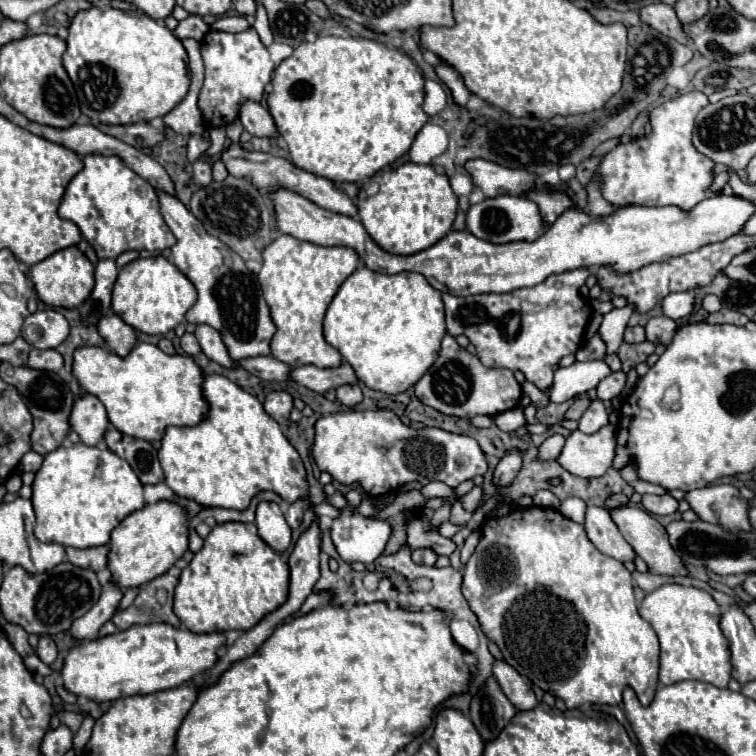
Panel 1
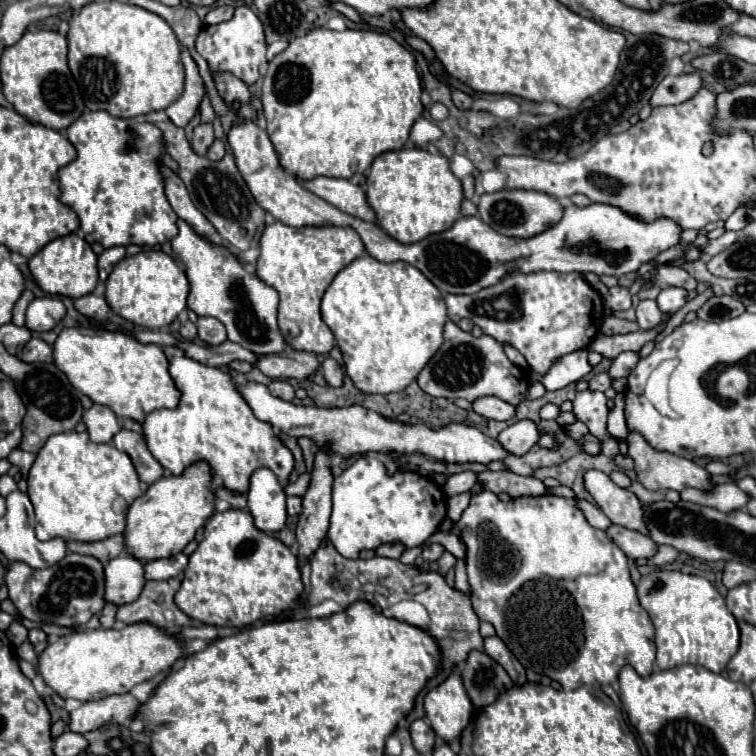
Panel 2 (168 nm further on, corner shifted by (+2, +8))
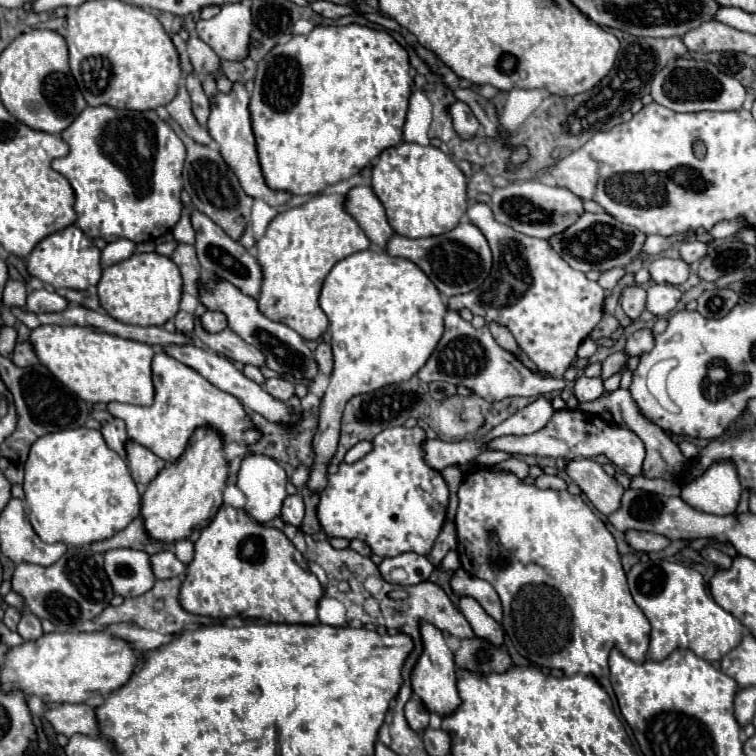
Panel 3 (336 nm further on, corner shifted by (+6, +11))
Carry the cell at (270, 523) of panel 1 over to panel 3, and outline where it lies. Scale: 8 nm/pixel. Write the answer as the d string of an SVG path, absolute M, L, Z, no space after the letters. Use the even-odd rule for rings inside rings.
M247 455L241 461L237 483L247 497L245 511L259 523L267 523L281 513L287 497L287 473L267 455Z

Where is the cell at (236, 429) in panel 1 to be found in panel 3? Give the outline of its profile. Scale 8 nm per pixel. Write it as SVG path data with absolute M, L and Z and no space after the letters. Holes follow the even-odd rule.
M159 351L151 363L153 369L153 385L155 385L155 401L149 407L141 405L127 405L127 403L109 403L107 411L113 417L119 417L127 425L127 435L131 441L151 449L165 461L175 461L187 447L189 437L201 425L215 427L225 443L237 441L239 445L255 443L261 435L253 429L249 415L245 413L243 405L229 393L211 385L205 377L201 377L191 367L179 363L177 359L169 357L167 353Z

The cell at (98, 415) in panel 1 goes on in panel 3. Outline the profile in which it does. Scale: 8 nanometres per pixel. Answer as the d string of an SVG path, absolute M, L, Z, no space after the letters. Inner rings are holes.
M113 419L111 423L103 423L103 429L101 429L107 445L119 453L121 459L127 459L127 449L125 449L125 443L127 443L127 433L125 433L125 423L121 419Z

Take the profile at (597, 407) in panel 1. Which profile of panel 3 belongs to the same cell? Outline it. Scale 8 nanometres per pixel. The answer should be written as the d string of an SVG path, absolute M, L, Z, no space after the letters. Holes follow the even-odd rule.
M577 377L575 379L575 387L573 387L573 393L579 401L595 401L597 397L601 397L603 393L603 381L599 377Z

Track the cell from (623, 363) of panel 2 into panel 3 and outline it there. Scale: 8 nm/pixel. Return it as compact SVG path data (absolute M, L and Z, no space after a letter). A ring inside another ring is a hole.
M639 329L635 331L629 339L627 339L627 345L625 345L625 353L629 357L635 357L635 355L643 355L647 351L651 351L655 345L655 337L653 337L653 331L651 329Z

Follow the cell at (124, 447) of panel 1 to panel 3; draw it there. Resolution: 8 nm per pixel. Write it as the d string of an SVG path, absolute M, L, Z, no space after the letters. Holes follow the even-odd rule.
M127 441L127 461L133 479L143 485L149 485L151 479L165 467L163 459L159 459L147 447L133 441Z

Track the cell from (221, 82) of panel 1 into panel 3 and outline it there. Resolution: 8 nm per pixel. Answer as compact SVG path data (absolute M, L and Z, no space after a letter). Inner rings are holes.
M247 3L223 5L213 19L197 21L197 33L221 59L241 61L249 47L251 7Z

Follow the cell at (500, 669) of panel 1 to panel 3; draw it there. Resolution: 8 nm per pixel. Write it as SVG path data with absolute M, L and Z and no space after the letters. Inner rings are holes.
M461 597L459 599L459 609L465 615L465 619L469 621L469 625L473 627L477 637L483 637L487 641L491 641L493 645L503 645L503 629L501 625L487 615L487 611L471 597Z

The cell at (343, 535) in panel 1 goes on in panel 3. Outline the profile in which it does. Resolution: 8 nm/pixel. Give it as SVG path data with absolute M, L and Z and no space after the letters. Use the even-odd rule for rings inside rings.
M419 425L411 429L391 427L373 437L373 449L363 459L355 461L353 465L339 465L339 471L327 477L327 487L321 491L321 501L317 507L317 517L325 533L329 537L361 539L379 557L395 557L405 551L427 555L431 551L431 545L435 545L435 537L439 535L445 523L449 487L441 473L425 463L425 439L427 435Z

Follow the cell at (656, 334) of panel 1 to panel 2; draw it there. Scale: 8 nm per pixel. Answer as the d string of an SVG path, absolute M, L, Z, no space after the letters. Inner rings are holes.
M641 300L637 306L637 324L641 330L651 330L655 328L661 320L665 318L665 314L659 310L655 300Z

